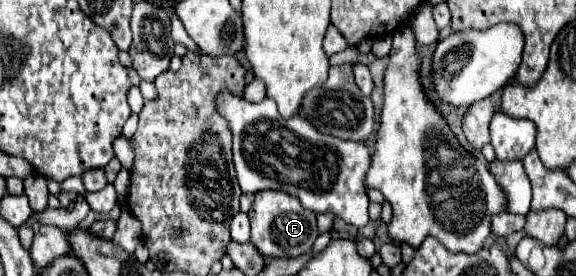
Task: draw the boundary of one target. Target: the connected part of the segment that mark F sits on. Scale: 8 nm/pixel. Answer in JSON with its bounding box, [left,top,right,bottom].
[250,192,318,258]

